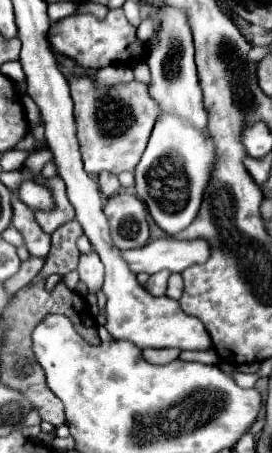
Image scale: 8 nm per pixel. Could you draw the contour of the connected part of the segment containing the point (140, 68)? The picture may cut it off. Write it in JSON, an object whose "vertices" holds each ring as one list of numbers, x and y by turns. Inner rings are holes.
{"vertices":[[145,61,138,62,133,67,134,78,135,80,148,84,151,80,150,70]]}

